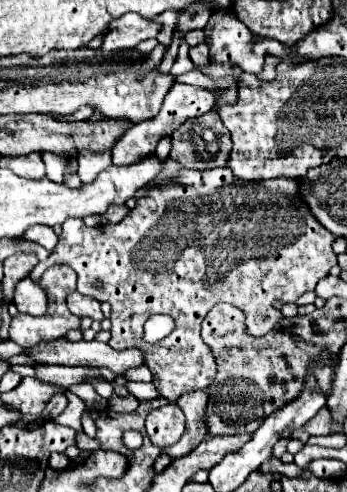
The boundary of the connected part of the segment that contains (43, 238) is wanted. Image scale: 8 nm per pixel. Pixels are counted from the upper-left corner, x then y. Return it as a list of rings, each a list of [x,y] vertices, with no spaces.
[[[36,225],[36,227],[28,229],[28,231],[22,235],[22,239],[36,241],[36,243],[40,243],[42,247],[46,247],[48,251],[52,251],[52,249],[56,247],[56,241],[58,241],[56,233],[54,233],[50,227],[42,227],[42,225]]]

